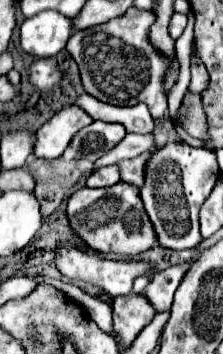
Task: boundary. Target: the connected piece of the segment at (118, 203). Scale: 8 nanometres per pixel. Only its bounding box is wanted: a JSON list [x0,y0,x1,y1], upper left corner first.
[66,182,158,256]

